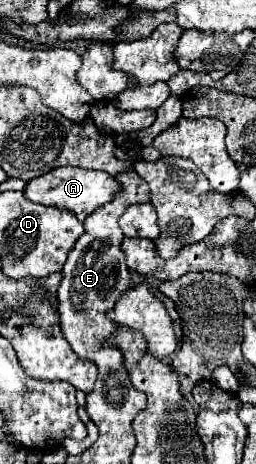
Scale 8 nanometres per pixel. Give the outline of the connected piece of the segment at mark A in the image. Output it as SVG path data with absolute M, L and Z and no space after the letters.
M63 166L63 168L55 168L51 172L47 172L47 174L39 176L39 178L29 180L27 186L23 188L23 194L27 196L27 200L31 200L35 204L71 210L77 216L77 220L83 222L95 208L107 204L119 188L121 188L119 182L113 176L109 176L107 172Z

